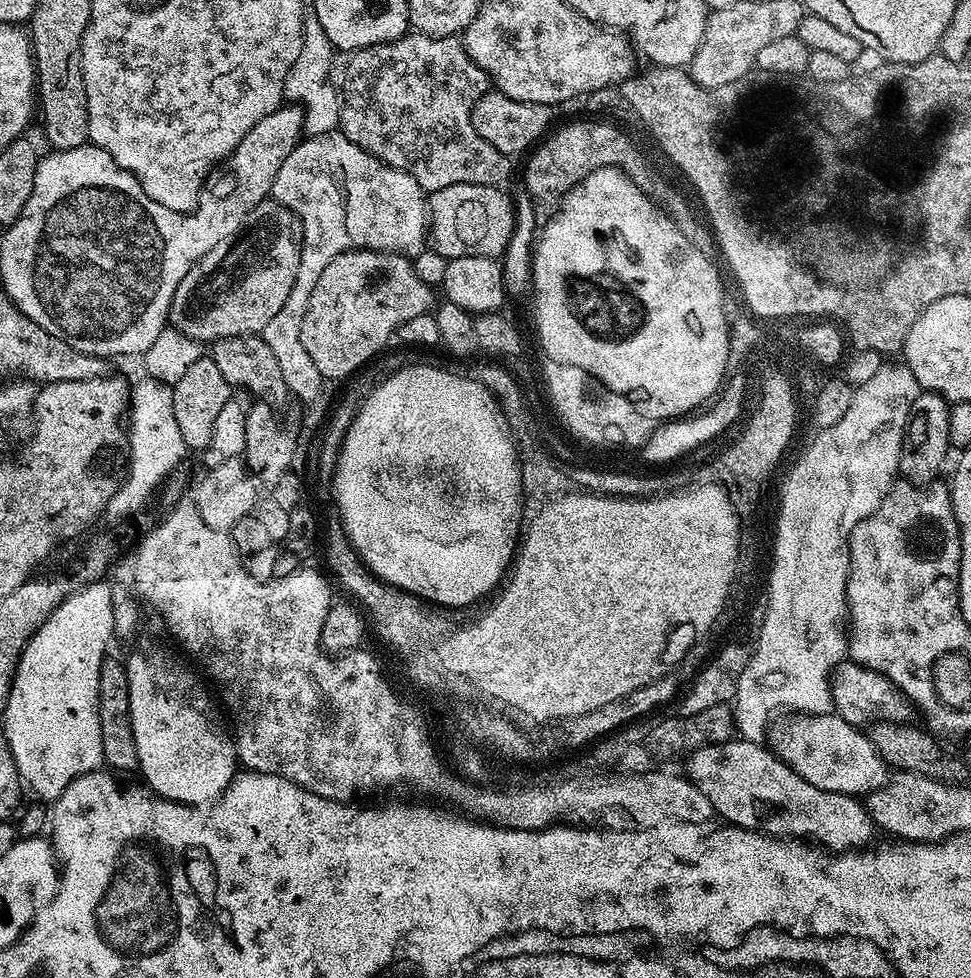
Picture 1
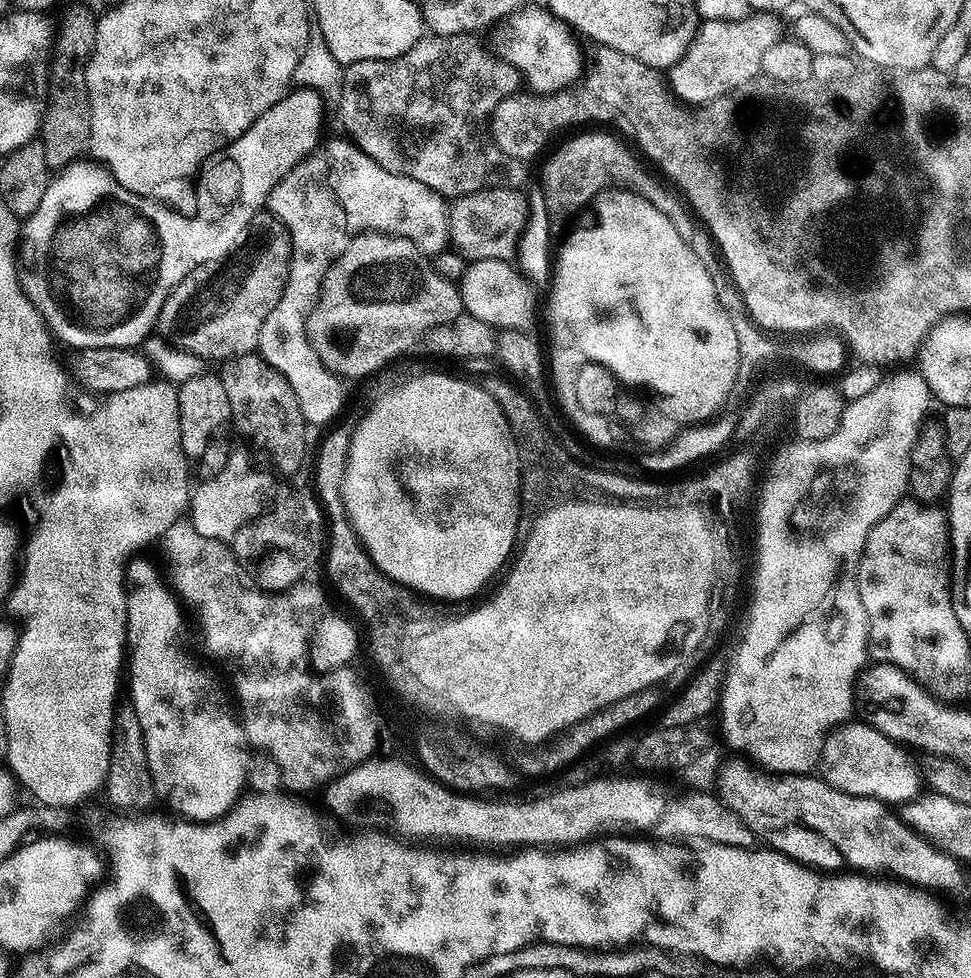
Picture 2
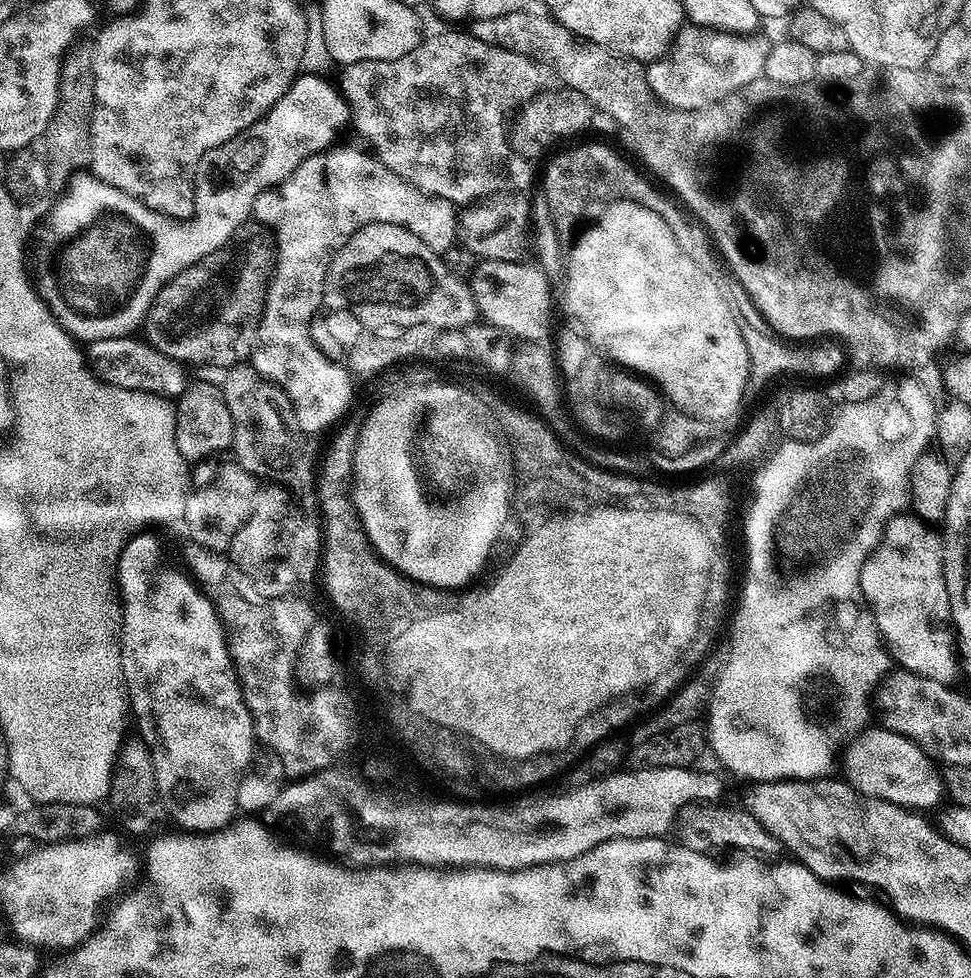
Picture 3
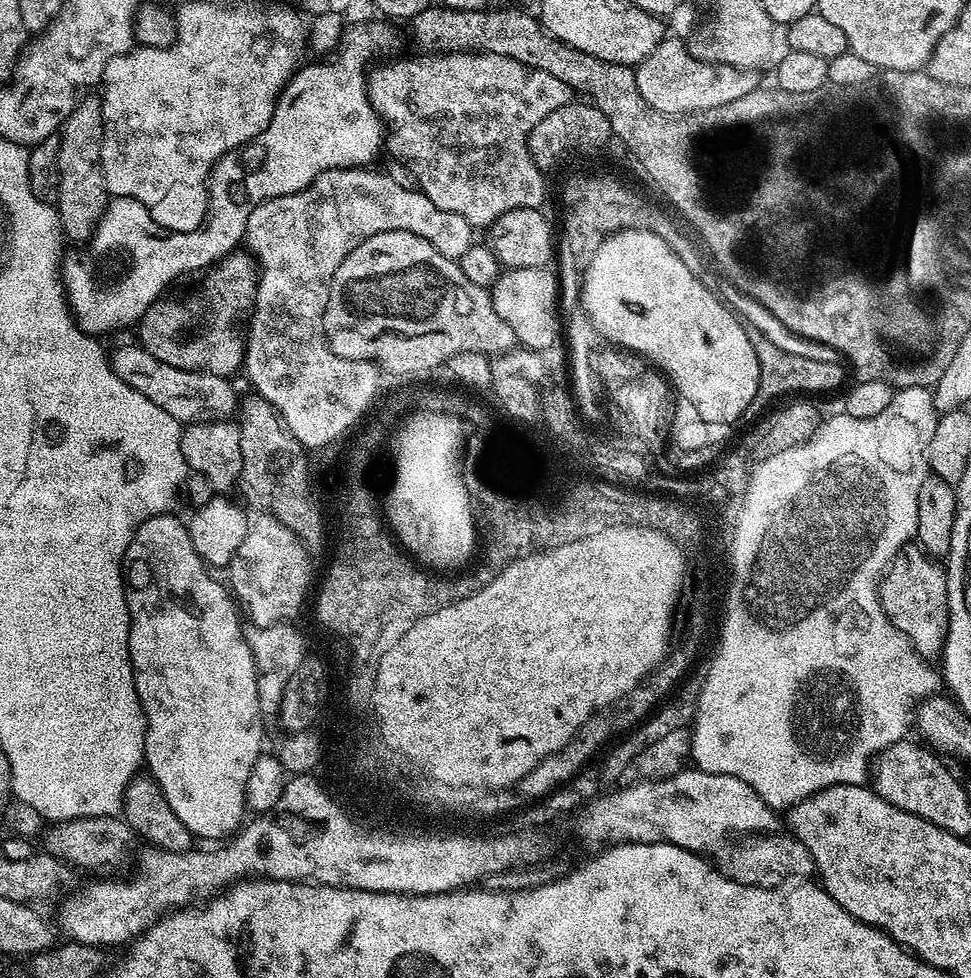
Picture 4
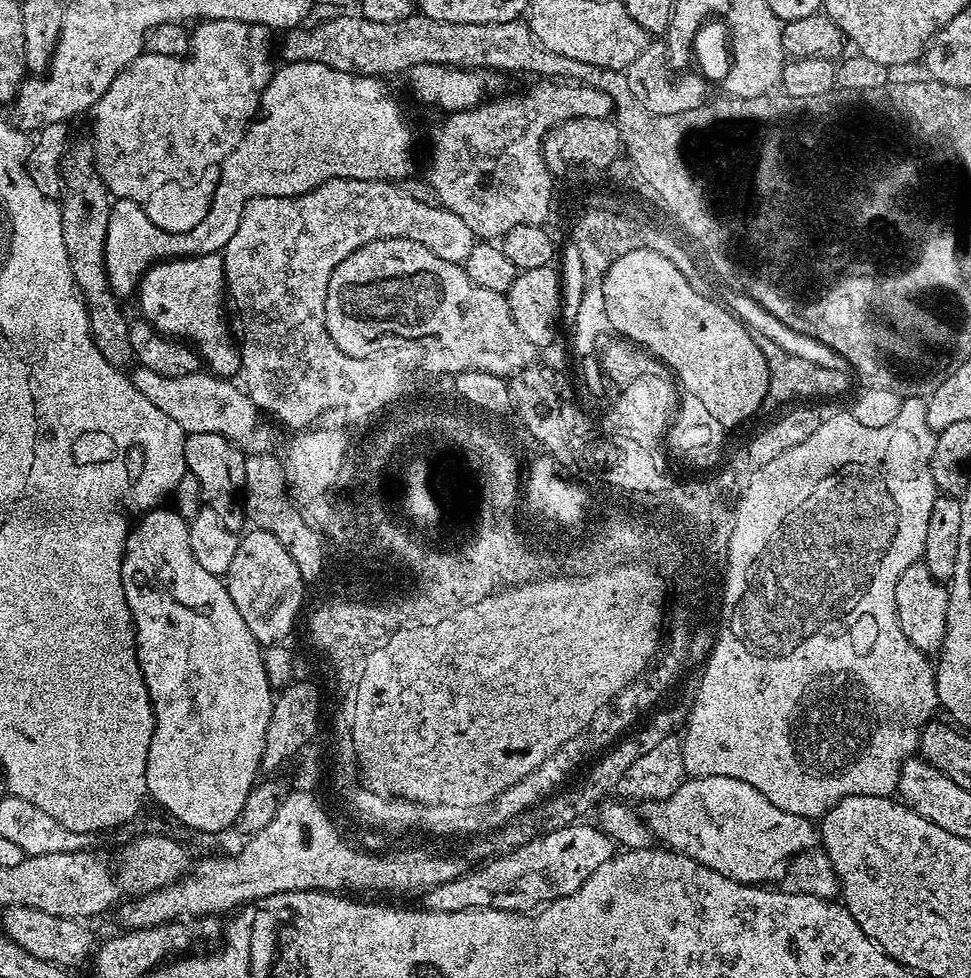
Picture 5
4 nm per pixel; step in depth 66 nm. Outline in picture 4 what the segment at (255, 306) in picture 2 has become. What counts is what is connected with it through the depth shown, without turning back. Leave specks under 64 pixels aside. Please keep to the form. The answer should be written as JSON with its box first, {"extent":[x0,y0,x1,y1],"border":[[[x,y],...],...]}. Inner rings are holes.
{"extent":[138,250,258,378],"border":[[[233,250],[215,266],[209,267],[203,276],[200,292],[192,292],[180,301],[167,298],[155,300],[140,315],[138,343],[154,354],[154,358],[170,366],[232,378],[236,371],[241,371],[244,363],[246,336],[241,325],[252,311],[258,265],[247,251]]]}

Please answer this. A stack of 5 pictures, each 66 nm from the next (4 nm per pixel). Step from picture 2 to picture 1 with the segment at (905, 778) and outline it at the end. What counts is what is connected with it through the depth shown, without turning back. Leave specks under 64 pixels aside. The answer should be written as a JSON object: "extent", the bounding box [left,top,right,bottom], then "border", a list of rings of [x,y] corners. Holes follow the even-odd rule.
{"extent":[770,714,890,797],"border":[[[796,714],[791,718],[777,719],[771,725],[770,748],[798,775],[806,778],[810,786],[818,786],[818,790],[859,797],[885,784],[890,775],[889,765],[878,754],[872,744],[871,735],[864,733],[863,736],[860,732],[863,731],[857,725],[846,722],[838,714]]]}

